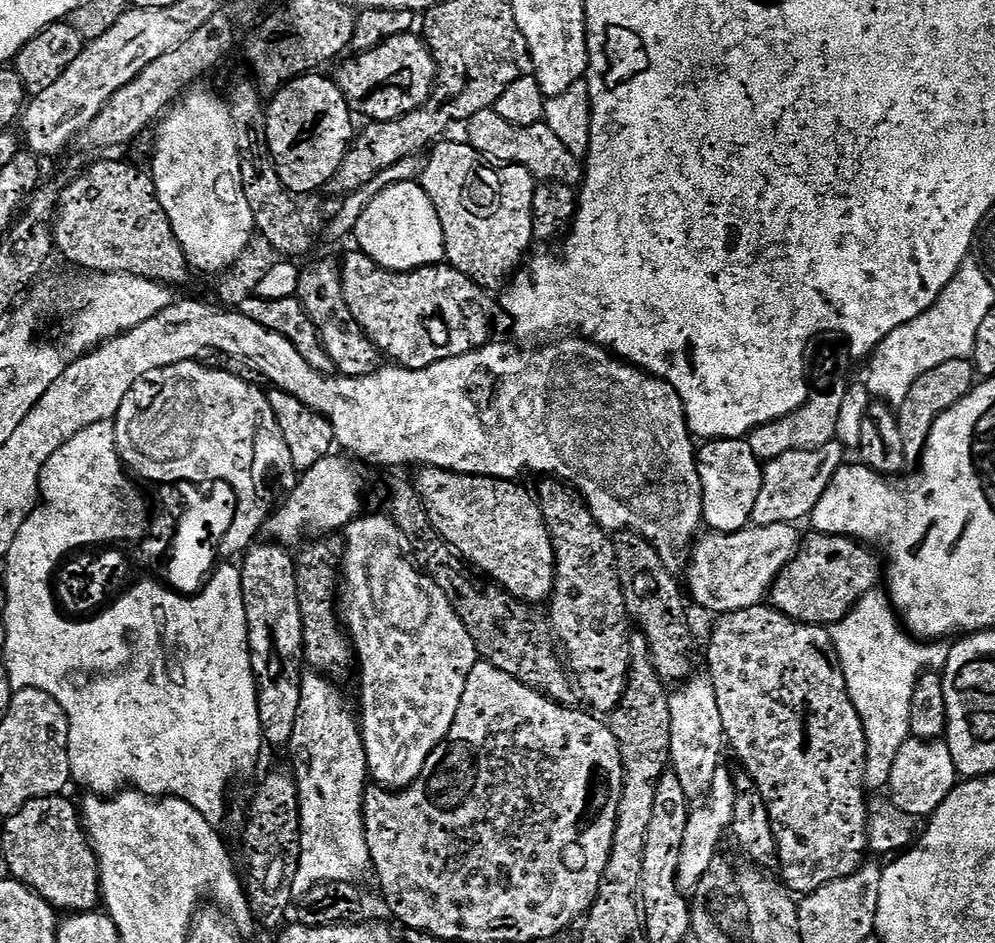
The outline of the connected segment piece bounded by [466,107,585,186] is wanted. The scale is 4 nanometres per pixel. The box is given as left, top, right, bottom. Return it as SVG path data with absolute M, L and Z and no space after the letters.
M491 107L471 116L466 122L466 128L466 143L489 162L495 162L497 165L520 164L530 170L530 174L540 182L576 186L583 181L585 165L581 157L570 154L570 150L562 146L558 134L554 134L554 130L550 130L546 123L514 126L514 122L506 122L506 118L502 118L502 114L498 114L495 107Z

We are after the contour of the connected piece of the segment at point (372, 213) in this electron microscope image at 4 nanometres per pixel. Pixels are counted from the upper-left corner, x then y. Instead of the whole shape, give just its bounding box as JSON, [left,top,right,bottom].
[354,182,442,272]

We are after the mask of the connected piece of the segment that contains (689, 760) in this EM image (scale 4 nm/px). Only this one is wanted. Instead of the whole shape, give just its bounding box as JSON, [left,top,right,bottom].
[669,675,726,802]

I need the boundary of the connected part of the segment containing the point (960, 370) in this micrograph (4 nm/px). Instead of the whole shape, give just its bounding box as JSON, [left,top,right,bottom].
[896,359,978,462]

